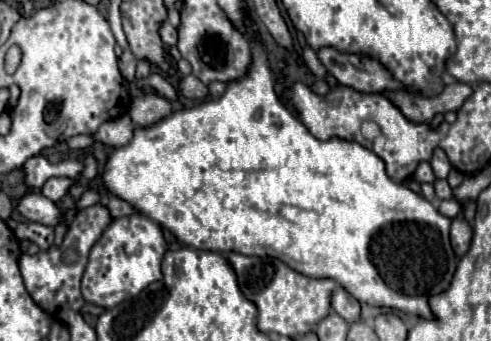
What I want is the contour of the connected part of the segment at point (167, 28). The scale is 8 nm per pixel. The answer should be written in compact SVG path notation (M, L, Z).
M163 21L161 27L159 27L159 35L161 35L165 45L177 45L177 31L175 31L175 27L171 23Z

